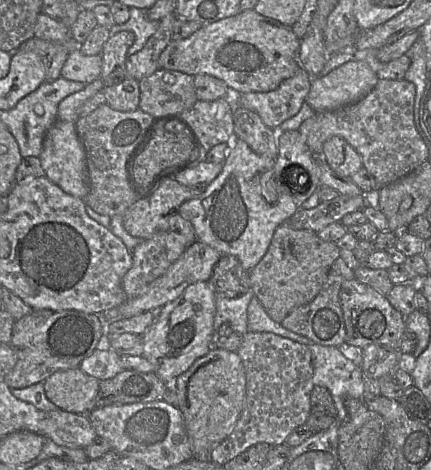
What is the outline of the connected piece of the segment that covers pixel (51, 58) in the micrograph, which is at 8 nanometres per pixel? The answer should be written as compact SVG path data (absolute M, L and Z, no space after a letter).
M35 36L24 41L16 51L33 51L38 54L45 68L45 81L52 82L61 76L69 49L60 43L42 40Z

